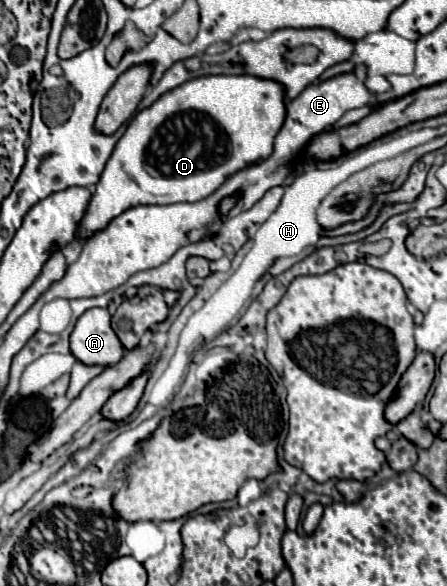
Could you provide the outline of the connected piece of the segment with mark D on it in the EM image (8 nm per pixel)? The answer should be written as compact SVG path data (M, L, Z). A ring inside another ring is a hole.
M204 75L164 93L130 121L126 133L116 143L116 149L92 191L92 199L78 225L76 237L90 239L130 207L200 201L212 195L228 177L272 155L274 137L284 123L284 115L282 85L252 75Z

